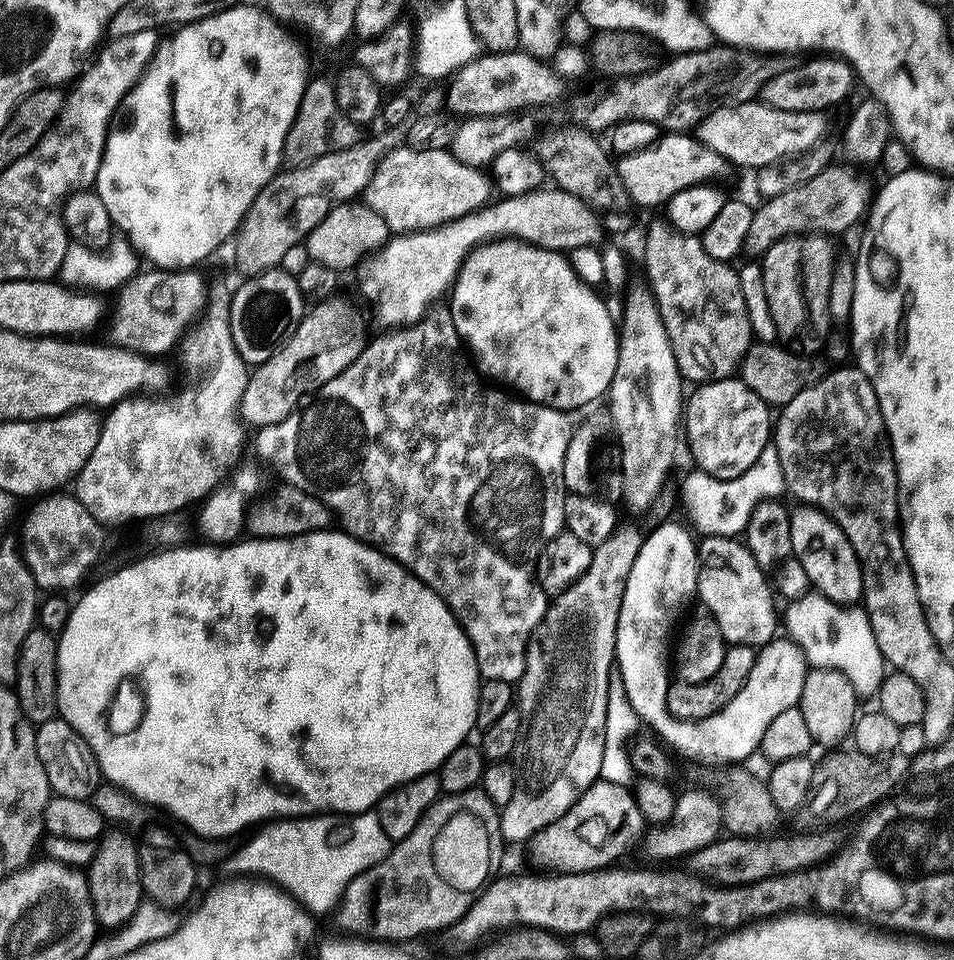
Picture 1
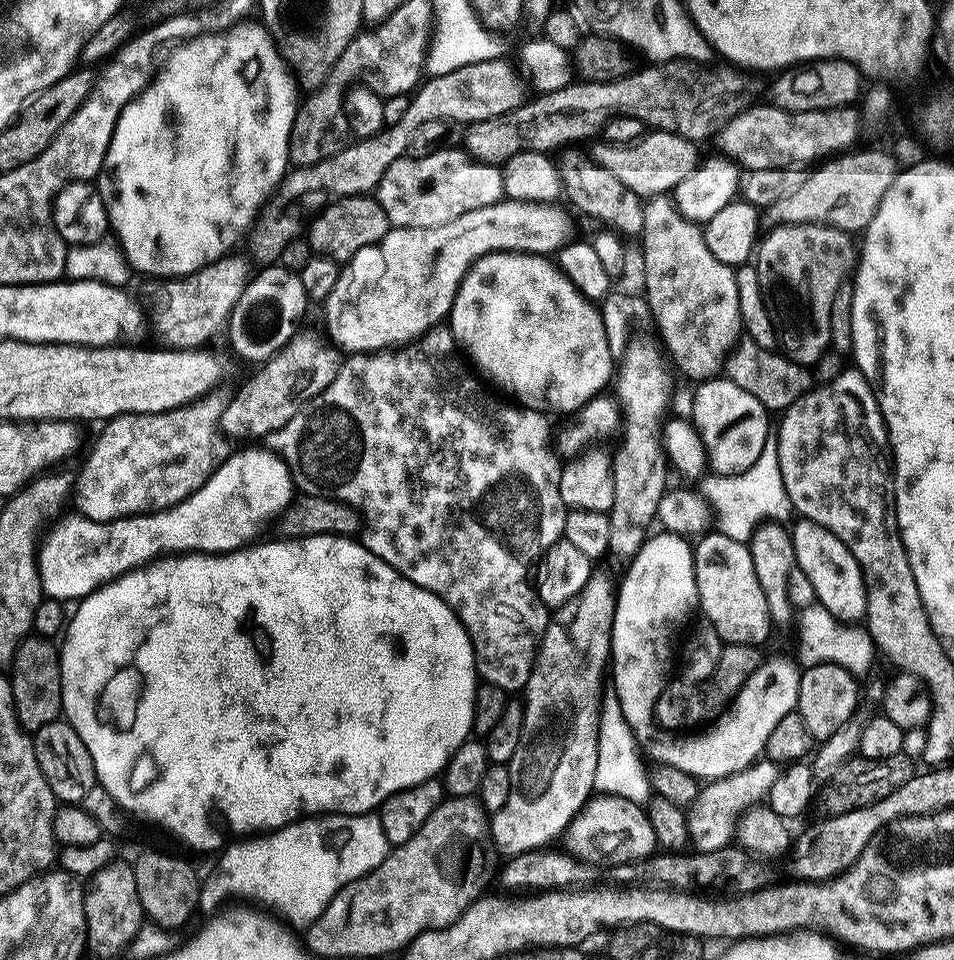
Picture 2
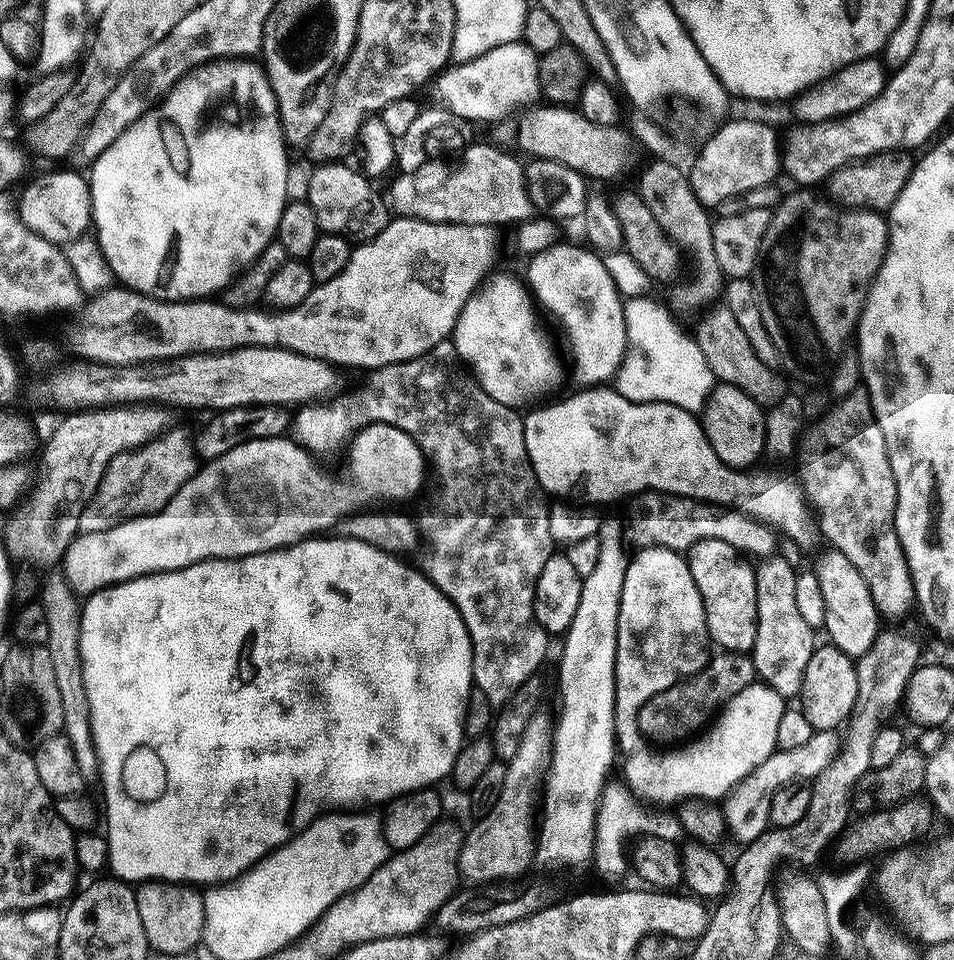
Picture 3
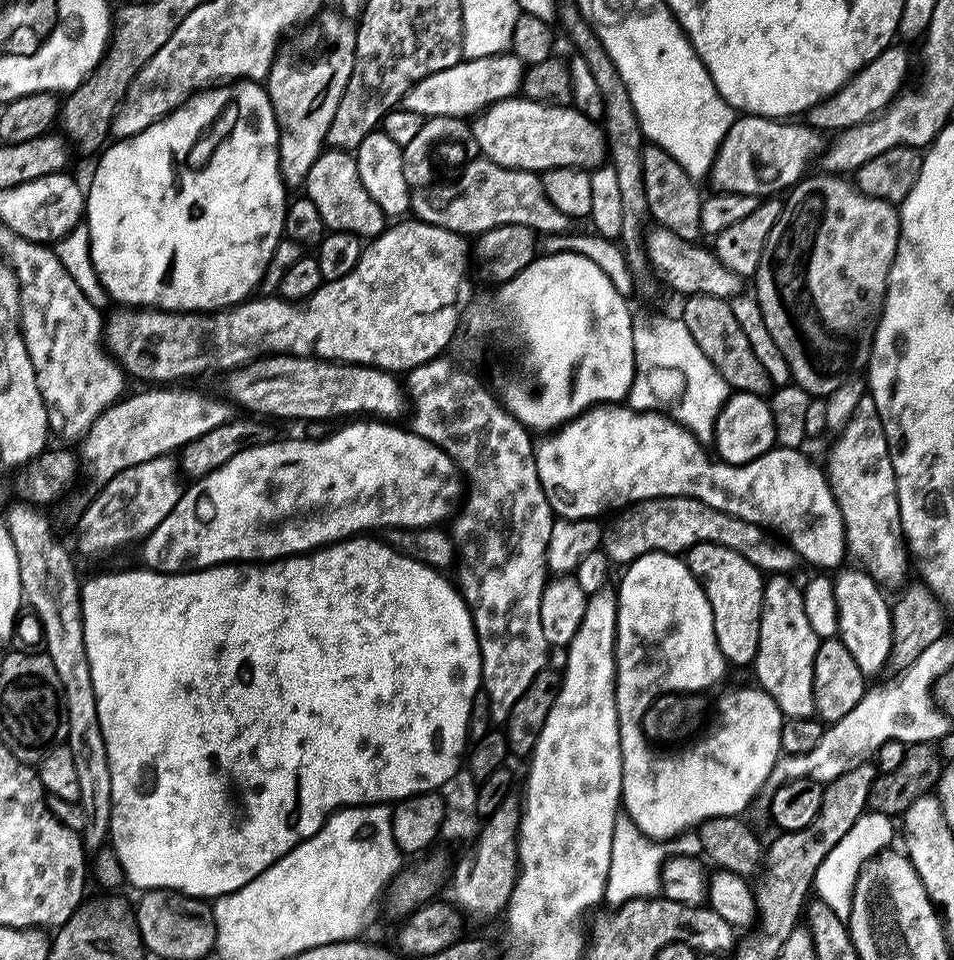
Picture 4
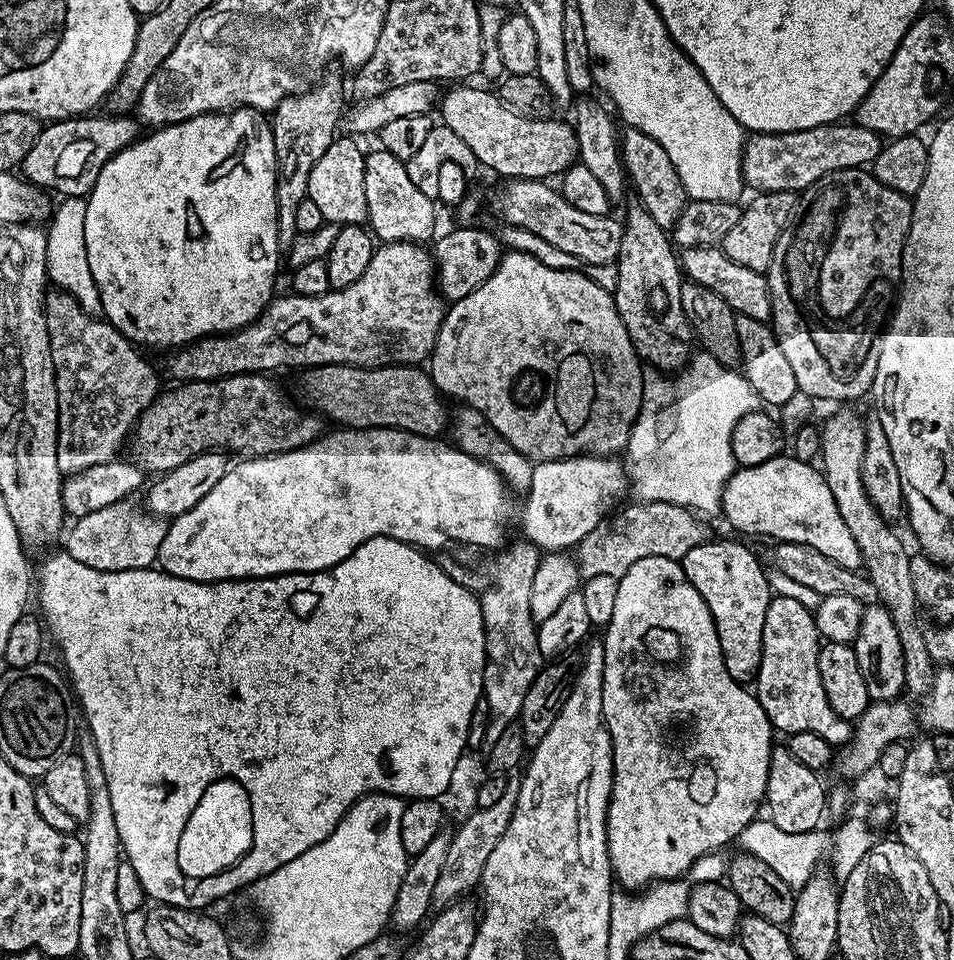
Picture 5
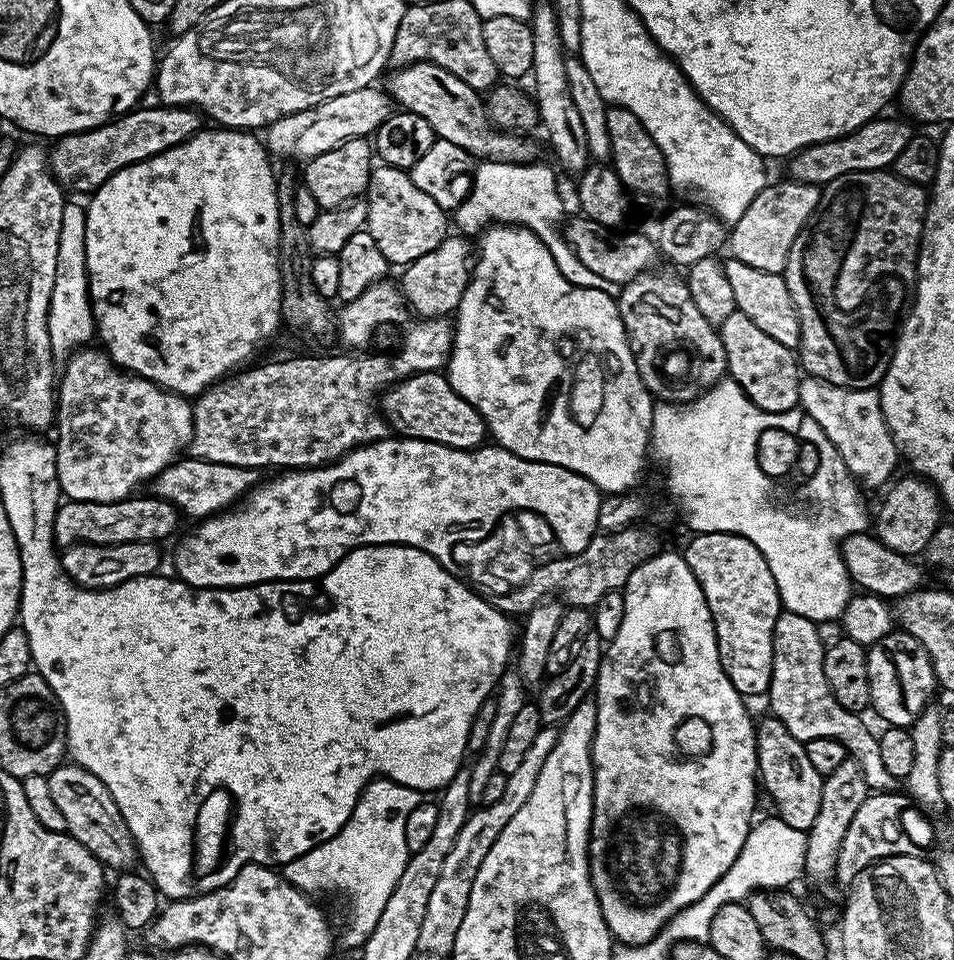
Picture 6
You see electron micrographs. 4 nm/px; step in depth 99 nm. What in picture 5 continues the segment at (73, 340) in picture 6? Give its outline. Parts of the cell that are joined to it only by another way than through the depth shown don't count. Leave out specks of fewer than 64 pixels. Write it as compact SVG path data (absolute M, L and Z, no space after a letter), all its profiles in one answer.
M66 196L59 202L61 204L57 208L55 205L46 224L48 279L59 291L67 292L69 296L76 299L83 312L87 312L89 316L99 317L102 313L102 298L98 294L94 274L90 274L90 258L86 258L87 199L82 196Z

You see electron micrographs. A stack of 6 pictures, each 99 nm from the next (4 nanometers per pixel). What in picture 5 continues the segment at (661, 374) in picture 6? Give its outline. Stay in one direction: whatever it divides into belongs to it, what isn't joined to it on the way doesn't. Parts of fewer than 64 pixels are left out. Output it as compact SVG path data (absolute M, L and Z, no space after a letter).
M632 202L628 213L622 216L622 223L624 225L622 246L620 255L614 261L617 270L617 288L614 293L616 309L641 361L665 374L675 373L689 363L694 352L692 325L686 318L686 310L682 310L682 290L680 289L682 273L677 249L665 228L658 226L658 222L654 222L654 218L650 218L650 214L646 214L646 210L638 202Z

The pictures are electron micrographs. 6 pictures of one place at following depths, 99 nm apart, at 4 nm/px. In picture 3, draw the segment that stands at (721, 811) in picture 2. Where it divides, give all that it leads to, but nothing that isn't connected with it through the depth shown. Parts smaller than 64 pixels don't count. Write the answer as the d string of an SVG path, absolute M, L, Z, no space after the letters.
M813 731L810 742L805 742L794 750L777 750L762 762L762 766L755 768L751 774L740 781L731 792L728 793L722 804L724 822L727 835L733 836L740 846L748 845L758 839L770 828L770 802L778 790L782 790L787 784L797 782L811 782L816 779L825 766L832 761L838 747L838 736L835 731Z

